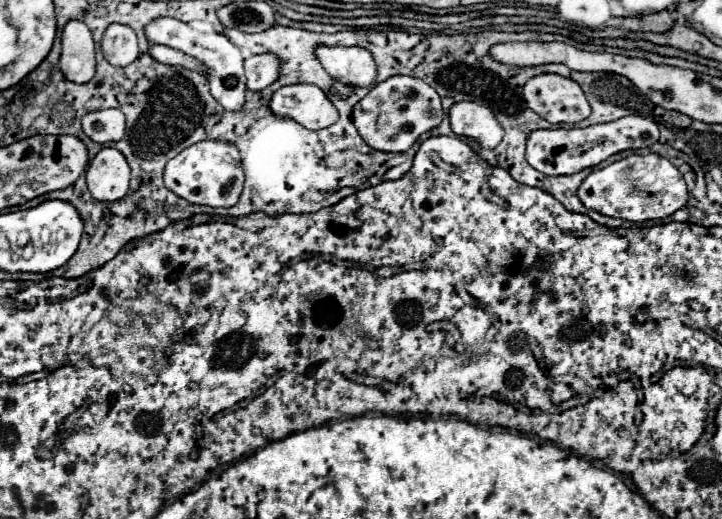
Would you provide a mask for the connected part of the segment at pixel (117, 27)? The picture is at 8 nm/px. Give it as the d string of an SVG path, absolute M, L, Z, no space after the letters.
M111 24L101 40L103 56L113 66L127 66L139 56L137 34L123 24Z

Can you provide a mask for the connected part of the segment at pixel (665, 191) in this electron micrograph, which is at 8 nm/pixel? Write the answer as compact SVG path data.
M631 154L619 162L609 164L607 168L593 170L579 186L577 196L589 210L629 222L667 218L673 212L685 208L689 200L687 184L681 172L659 154Z

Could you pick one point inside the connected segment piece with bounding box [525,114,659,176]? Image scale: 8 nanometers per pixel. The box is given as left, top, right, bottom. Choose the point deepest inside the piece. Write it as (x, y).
(557, 152)

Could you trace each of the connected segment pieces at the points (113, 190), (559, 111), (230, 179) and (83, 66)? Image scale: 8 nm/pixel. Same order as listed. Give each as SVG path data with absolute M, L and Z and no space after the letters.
M103 148L89 164L87 182L95 200L116 202L129 191L131 169L125 156L115 148Z
M541 74L531 78L523 86L523 98L531 110L535 110L541 118L553 124L579 122L573 118L575 116L573 104L575 102L587 104L581 86L571 78L557 74Z
M203 140L181 154L171 158L165 166L165 186L185 200L197 200L197 192L241 192L243 190L243 168L239 150L233 144Z
M71 20L61 36L63 52L61 52L61 72L67 80L85 84L95 76L95 42L89 28L79 22Z

